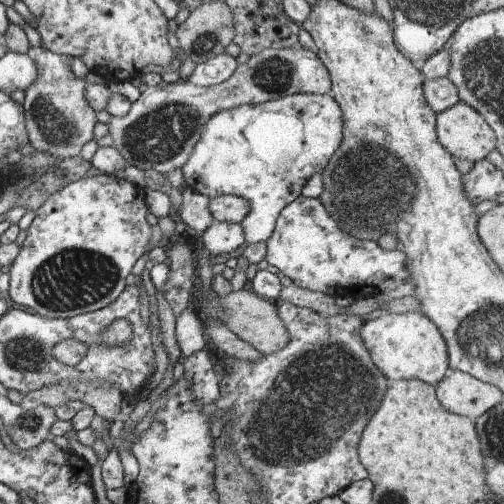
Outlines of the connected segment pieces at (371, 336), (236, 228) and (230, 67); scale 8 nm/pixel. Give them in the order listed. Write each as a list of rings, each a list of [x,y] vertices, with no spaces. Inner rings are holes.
[[[420,312],[388,313],[365,321],[359,330],[374,364],[391,381],[418,379],[437,385],[449,369],[448,348],[438,327]]]
[[[213,221],[202,234],[203,248],[212,256],[230,254],[245,242],[244,230],[239,223]]]
[[[224,53],[210,58],[208,62],[197,64],[189,81],[197,87],[213,87],[228,80],[236,67],[236,59]]]

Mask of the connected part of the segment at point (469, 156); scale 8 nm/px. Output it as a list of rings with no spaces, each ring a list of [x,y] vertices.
[[[462,101],[437,113],[436,132],[440,144],[454,158],[480,162],[497,149],[494,130],[481,114]]]

